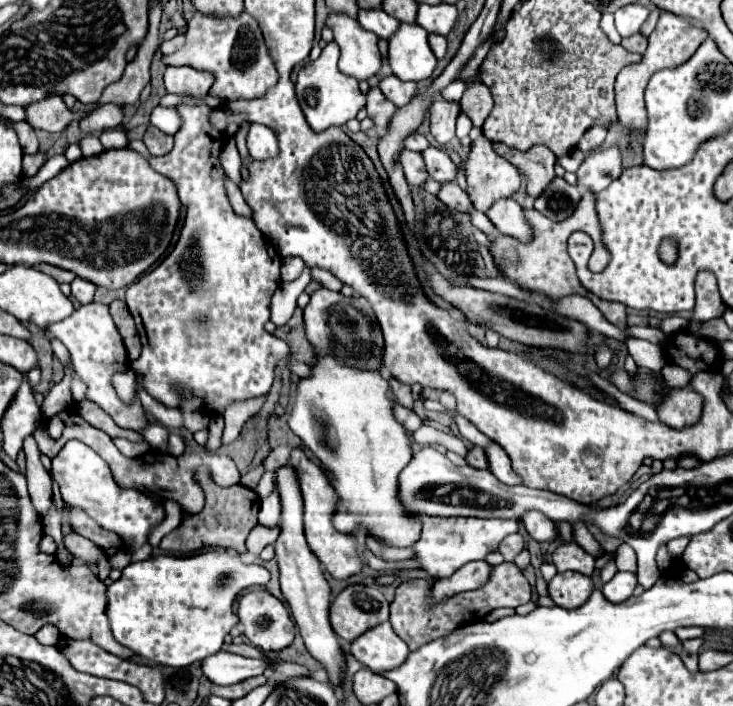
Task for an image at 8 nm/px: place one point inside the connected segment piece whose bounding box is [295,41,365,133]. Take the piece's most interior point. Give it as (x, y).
(328, 98)

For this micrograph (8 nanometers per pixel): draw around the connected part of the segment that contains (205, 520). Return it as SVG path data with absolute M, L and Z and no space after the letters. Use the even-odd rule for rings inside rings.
M199 467L195 471L195 479L205 493L203 511L197 515L185 515L181 525L161 539L159 547L171 553L193 553L203 547L221 547L221 549L233 549L239 555L243 555L247 551L245 539L249 531L257 525L257 511L261 503L257 493L243 485L233 485L233 487L223 489L211 481L211 473L205 467Z

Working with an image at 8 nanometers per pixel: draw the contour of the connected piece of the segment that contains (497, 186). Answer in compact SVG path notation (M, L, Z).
M483 135L471 143L471 151L465 161L465 175L467 175L467 195L473 203L473 207L479 211L487 211L491 207L491 203L495 203L497 199L503 199L503 197L511 197L521 187L519 171L511 163L507 163L503 157L499 157L493 151L491 141L485 139Z

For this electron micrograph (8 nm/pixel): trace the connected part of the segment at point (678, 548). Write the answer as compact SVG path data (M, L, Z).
M684 536L677 539L673 539L667 543L667 551L672 558L679 558L682 556L686 546L690 541L691 536Z

